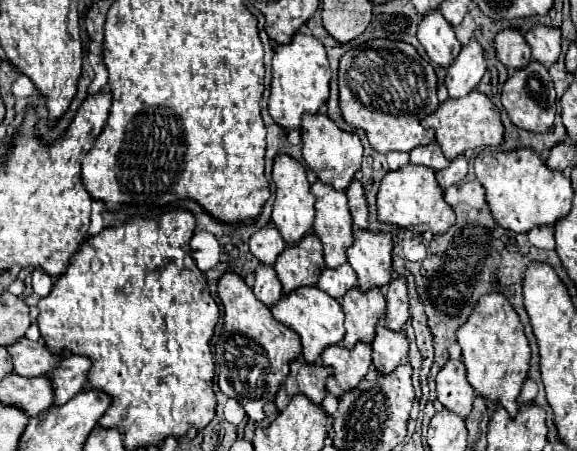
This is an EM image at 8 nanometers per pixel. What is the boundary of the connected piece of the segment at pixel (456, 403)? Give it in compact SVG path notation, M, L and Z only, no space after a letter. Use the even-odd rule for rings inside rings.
M450 359L442 371L436 375L436 391L438 391L438 403L460 417L468 417L472 411L474 401L474 387L468 385L466 379L466 367L462 359Z

